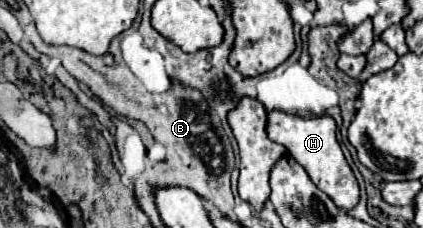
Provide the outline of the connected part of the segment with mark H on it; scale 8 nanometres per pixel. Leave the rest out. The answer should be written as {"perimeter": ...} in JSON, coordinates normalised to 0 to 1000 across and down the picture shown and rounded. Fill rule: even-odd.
{"perimeter":[[[655,482],[636,491],[636,553],[631,553],[636,605],[645,623],[674,640],[678,667],[721,737],[721,754],[745,798],[745,816],[754,833],[764,833],[806,921],[820,930],[849,886],[849,807],[811,684],[792,570],[797,570],[797,553],[783,509],[754,509],[754,518],[721,526],[712,509],[693,509],[693,500],[655,491]]]}

